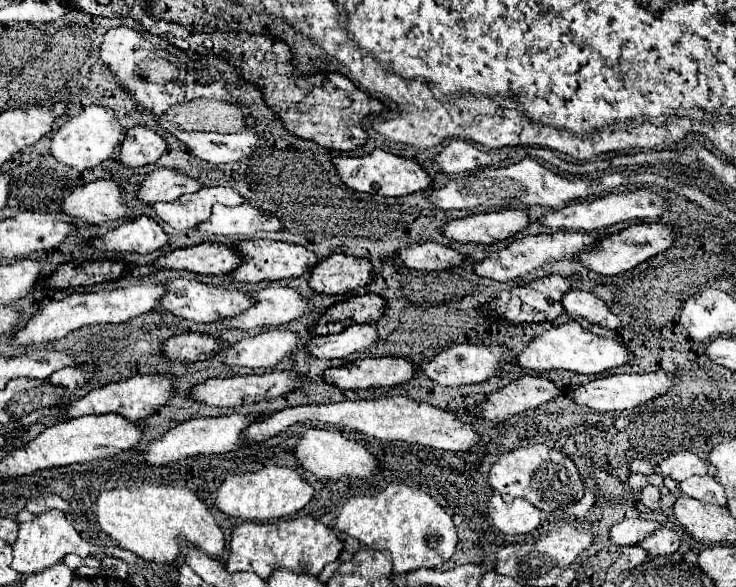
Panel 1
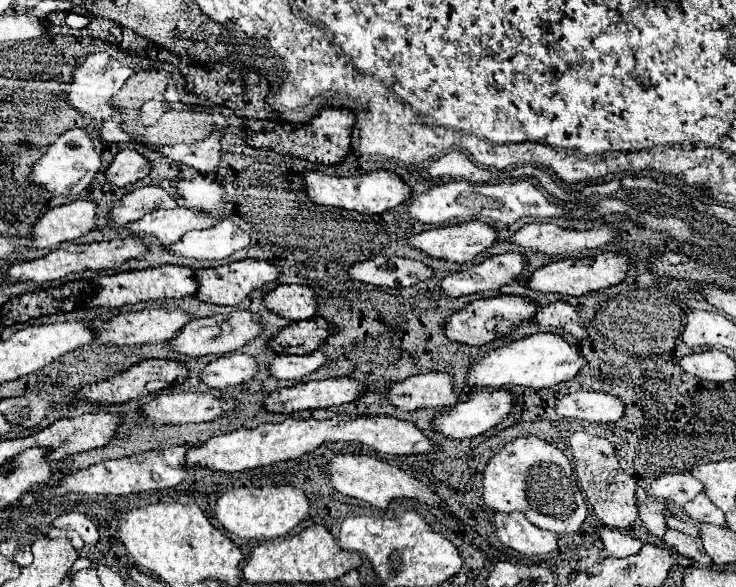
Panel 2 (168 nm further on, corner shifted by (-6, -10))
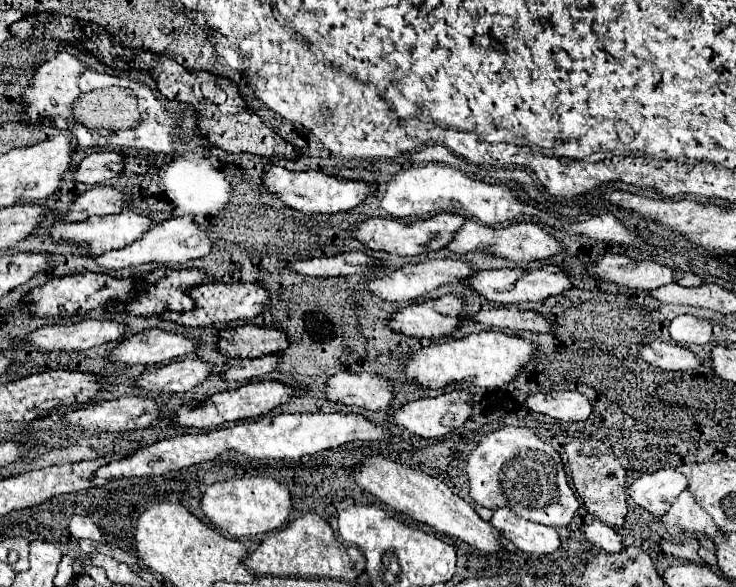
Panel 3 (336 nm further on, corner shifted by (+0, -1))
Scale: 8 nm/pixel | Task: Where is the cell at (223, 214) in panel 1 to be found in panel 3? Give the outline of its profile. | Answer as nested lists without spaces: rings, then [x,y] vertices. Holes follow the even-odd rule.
[[[189,215],[183,217],[173,217],[163,221],[161,225],[155,225],[149,233],[145,233],[141,239],[133,241],[131,245],[117,249],[117,251],[107,251],[103,255],[97,257],[97,263],[107,267],[107,269],[125,269],[125,267],[137,267],[141,263],[147,261],[161,261],[161,263],[187,263],[191,259],[199,259],[211,253],[211,239],[209,235],[199,227],[199,223],[195,223]]]

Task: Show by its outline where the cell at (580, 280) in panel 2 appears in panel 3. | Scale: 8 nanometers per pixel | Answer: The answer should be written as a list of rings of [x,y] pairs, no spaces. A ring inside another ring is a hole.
[[[545,263],[543,267],[525,267],[525,269],[493,269],[493,271],[479,271],[473,277],[469,277],[469,281],[463,281],[471,287],[475,287],[487,301],[493,303],[503,303],[503,305],[511,305],[511,303],[523,303],[523,301],[543,301],[551,295],[561,295],[565,293],[569,287],[573,287],[571,277],[557,265],[549,265]]]

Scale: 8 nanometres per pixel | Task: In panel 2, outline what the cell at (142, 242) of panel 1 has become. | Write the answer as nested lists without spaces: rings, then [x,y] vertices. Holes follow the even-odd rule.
[[[137,238],[111,240],[111,242],[95,242],[95,244],[65,244],[65,246],[59,246],[57,250],[53,250],[53,252],[49,252],[43,258],[29,260],[29,262],[19,262],[19,264],[9,266],[9,270],[3,272],[3,276],[5,276],[5,282],[7,284],[13,284],[13,282],[35,282],[35,284],[43,284],[43,282],[49,282],[49,280],[65,278],[65,276],[69,276],[73,272],[115,268],[115,266],[125,264],[131,258],[137,258],[143,252],[147,252],[147,248]]]

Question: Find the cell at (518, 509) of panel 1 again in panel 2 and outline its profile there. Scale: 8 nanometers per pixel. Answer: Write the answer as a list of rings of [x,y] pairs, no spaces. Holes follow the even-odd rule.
[[[521,512],[507,514],[507,548],[517,550],[523,556],[543,556],[557,548],[557,534],[541,530],[523,520]]]

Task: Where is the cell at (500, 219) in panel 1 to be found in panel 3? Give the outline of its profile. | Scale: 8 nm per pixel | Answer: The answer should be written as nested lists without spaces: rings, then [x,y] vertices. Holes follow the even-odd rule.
[[[443,213],[431,219],[413,221],[413,223],[401,223],[397,219],[367,219],[359,225],[359,229],[355,231],[355,237],[367,247],[377,249],[377,251],[387,251],[391,255],[395,253],[397,255],[421,255],[421,253],[439,251],[445,245],[449,245],[449,241],[453,241],[453,237],[457,235],[457,229],[461,229],[463,223],[465,223],[465,217],[453,215],[453,213]]]

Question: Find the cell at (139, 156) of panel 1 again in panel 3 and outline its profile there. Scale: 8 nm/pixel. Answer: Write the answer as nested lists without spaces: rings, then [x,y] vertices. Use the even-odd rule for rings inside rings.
[[[97,151],[87,155],[77,171],[75,171],[75,179],[89,183],[89,185],[99,185],[103,181],[109,181],[113,177],[117,177],[125,167],[125,159],[121,153],[115,151]]]

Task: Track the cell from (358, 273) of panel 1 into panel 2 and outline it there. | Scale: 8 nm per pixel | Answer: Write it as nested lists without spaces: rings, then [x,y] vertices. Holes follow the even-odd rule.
[[[299,284],[277,286],[275,290],[263,296],[263,304],[269,312],[287,318],[291,322],[313,318],[315,316],[313,302],[315,302],[315,294],[311,294],[311,288]]]

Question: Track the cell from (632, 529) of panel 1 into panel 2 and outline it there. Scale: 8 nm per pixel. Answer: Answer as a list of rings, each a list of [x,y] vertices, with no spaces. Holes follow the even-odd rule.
[[[601,528],[599,538],[601,538],[605,550],[609,552],[609,556],[613,556],[613,558],[625,558],[631,554],[637,554],[643,546],[641,540],[629,536],[621,530],[611,530],[611,528]]]

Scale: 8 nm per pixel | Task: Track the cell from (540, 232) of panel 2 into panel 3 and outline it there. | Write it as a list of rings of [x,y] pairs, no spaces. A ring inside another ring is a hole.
[[[465,221],[465,225],[457,231],[455,239],[447,245],[453,253],[467,253],[467,251],[485,251],[493,253],[511,261],[533,261],[533,259],[549,259],[565,249],[565,245],[549,235],[539,223],[511,223],[509,227],[487,227],[475,221]]]

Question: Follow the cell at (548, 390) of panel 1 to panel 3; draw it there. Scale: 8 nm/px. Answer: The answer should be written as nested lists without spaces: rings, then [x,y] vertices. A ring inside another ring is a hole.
[[[451,391],[451,393],[443,393],[439,397],[411,401],[407,405],[403,405],[397,413],[393,413],[389,417],[389,421],[409,429],[411,433],[415,433],[419,437],[443,437],[443,435],[451,433],[453,429],[461,427],[463,423],[467,423],[471,419],[471,413],[473,413],[473,395],[467,391]]]

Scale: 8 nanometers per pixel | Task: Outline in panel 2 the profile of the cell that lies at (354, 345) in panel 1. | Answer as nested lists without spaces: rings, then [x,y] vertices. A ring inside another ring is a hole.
[[[311,352],[305,356],[277,356],[269,362],[269,376],[277,380],[299,380],[313,370],[317,370],[321,364],[325,364],[325,354]]]

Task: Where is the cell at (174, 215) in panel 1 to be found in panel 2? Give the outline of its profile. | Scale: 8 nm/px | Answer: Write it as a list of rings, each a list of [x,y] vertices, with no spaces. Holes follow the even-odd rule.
[[[175,208],[175,210],[155,210],[151,214],[145,214],[137,222],[125,224],[133,234],[145,234],[157,238],[161,244],[173,244],[177,242],[187,230],[203,230],[207,226],[213,226],[219,222],[215,216],[197,214],[187,208]]]

